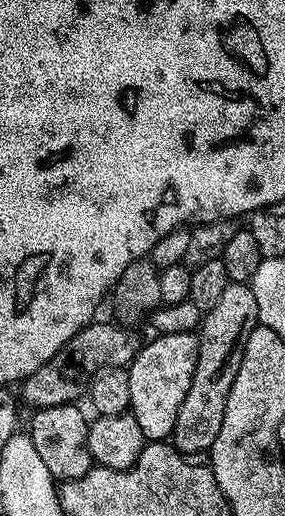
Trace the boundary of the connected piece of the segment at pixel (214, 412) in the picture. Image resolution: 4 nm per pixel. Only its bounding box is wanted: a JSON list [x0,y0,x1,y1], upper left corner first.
[172,282,259,457]

